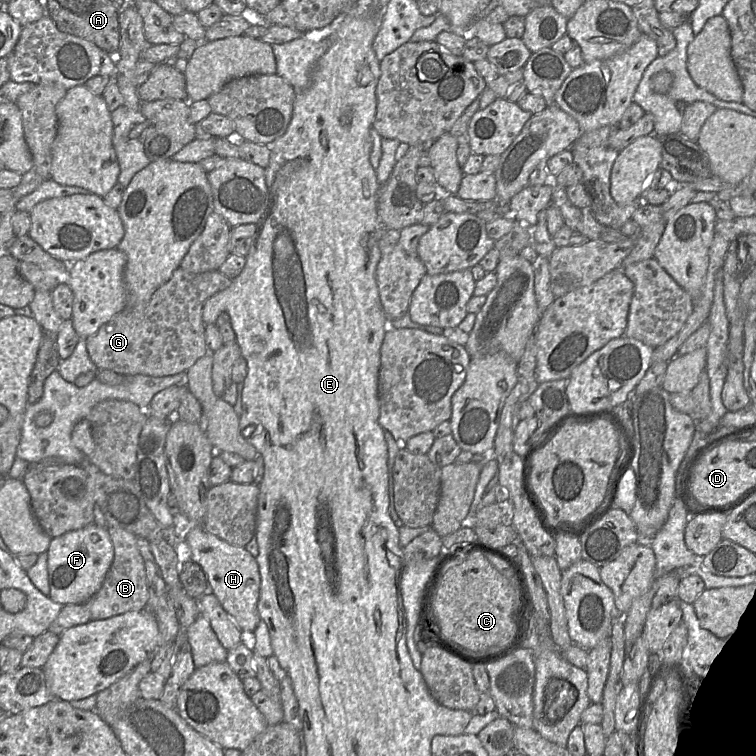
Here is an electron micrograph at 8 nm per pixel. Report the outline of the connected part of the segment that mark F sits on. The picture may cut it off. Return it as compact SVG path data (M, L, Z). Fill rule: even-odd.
M95 523L51 539L47 550L49 597L62 605L85 603L101 587L114 558L107 527Z

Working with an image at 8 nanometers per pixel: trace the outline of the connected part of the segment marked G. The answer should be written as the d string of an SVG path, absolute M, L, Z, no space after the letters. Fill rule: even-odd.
M182 268L174 270L171 278L159 287L152 295L150 301L146 306L137 306L133 308L125 308L121 312L117 313L111 320L103 324L98 331L85 339L88 354L91 360L95 363L98 369L108 369L124 376L131 376L136 374L144 374L150 376L169 376L186 372L200 357L207 353L210 353L205 342L205 324L202 318L202 308L204 303L215 293L226 289L232 280L219 272L218 270L207 271L203 273L190 273Z

